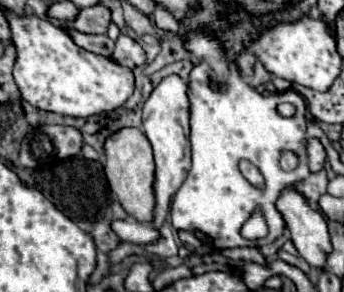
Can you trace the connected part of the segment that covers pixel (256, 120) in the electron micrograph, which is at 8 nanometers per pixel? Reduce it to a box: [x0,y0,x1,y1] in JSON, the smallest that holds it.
[171,31,309,251]

